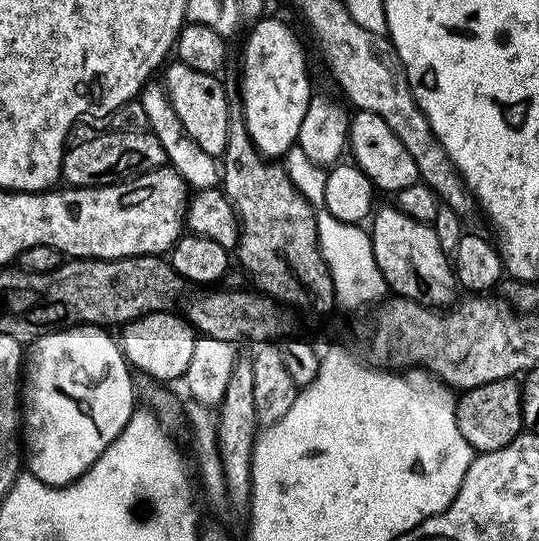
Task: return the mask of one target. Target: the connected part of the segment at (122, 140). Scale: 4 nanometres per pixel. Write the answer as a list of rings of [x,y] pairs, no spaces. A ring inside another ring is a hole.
[[[106,130],[105,135],[93,135],[82,143],[66,150],[61,162],[61,179],[70,187],[106,187],[112,183],[121,183],[143,173],[166,166],[163,145],[152,131],[127,133],[126,131]]]

